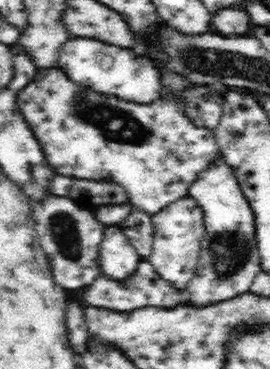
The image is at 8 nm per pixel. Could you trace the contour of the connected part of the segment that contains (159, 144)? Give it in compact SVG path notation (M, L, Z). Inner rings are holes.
M44 68L38 71L38 77L26 89L22 89L22 93L18 93L18 101L48 163L58 173L117 181L126 188L130 203L150 215L186 197L197 175L220 154L213 129L196 125L189 116L189 105L164 93L149 104L126 101L114 94L100 93L78 84L61 70Z

